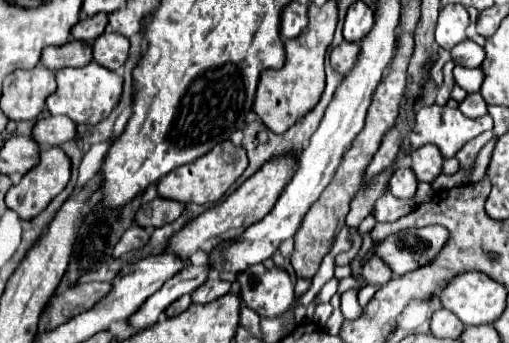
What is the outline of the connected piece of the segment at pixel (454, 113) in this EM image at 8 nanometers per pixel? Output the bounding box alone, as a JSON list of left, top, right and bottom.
[410,106,492,158]

